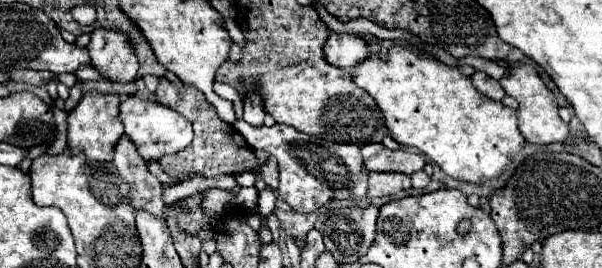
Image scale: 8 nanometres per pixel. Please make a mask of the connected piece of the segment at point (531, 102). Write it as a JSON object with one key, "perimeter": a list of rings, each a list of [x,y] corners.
{"perimeter":[[[526,64],[512,66],[500,78],[500,84],[508,96],[514,96],[518,100],[518,128],[520,128],[522,136],[526,138],[526,142],[532,142],[532,144],[560,142],[560,144],[564,144],[568,140],[570,128],[558,116],[556,96],[546,88],[546,84],[542,82],[542,78],[538,76],[538,72],[532,66],[526,66]]]}

